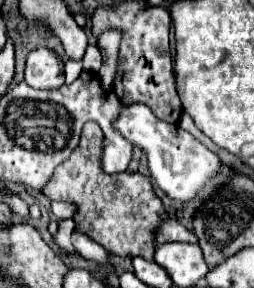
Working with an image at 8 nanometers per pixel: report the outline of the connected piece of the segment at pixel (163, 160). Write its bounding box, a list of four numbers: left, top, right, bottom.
[114,103,220,201]

